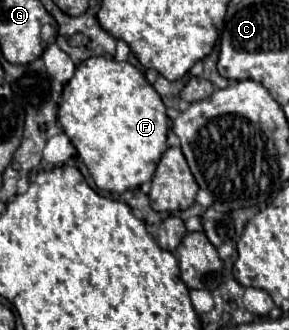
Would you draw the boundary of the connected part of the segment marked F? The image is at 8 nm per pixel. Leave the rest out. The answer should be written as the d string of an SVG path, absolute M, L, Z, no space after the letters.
M89 57L75 69L75 75L63 89L59 123L67 137L73 141L77 155L87 165L95 185L111 193L137 189L151 181L157 163L167 149L167 113L159 93L153 89L153 85L147 83L145 75L137 67L127 61L119 63L113 57Z

